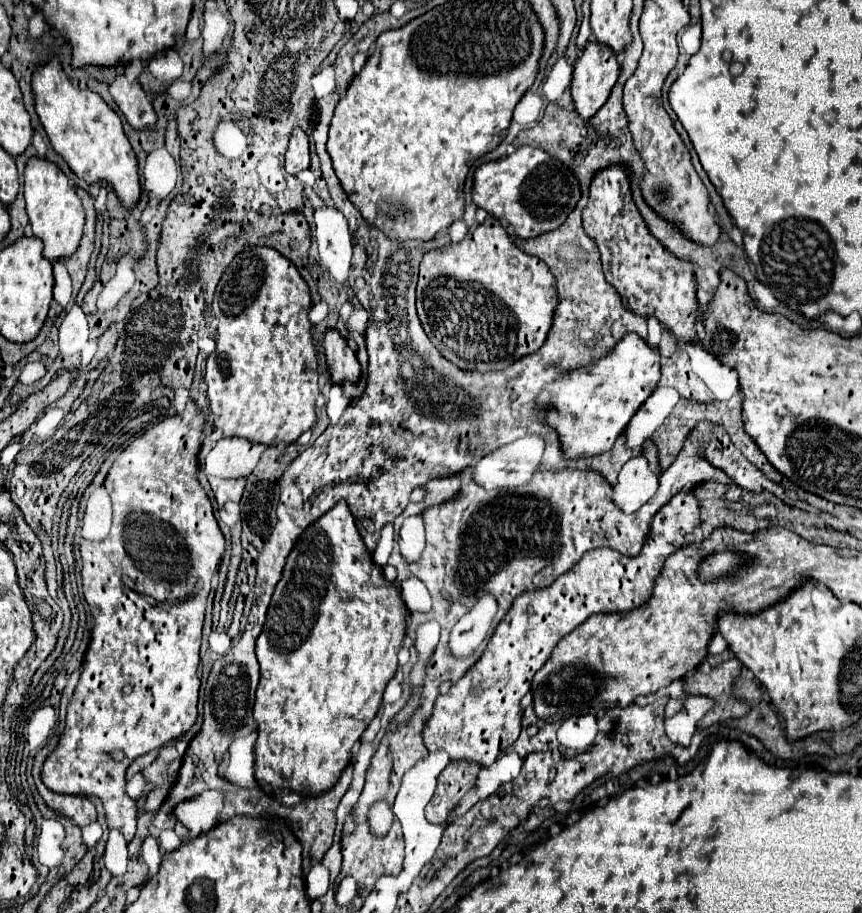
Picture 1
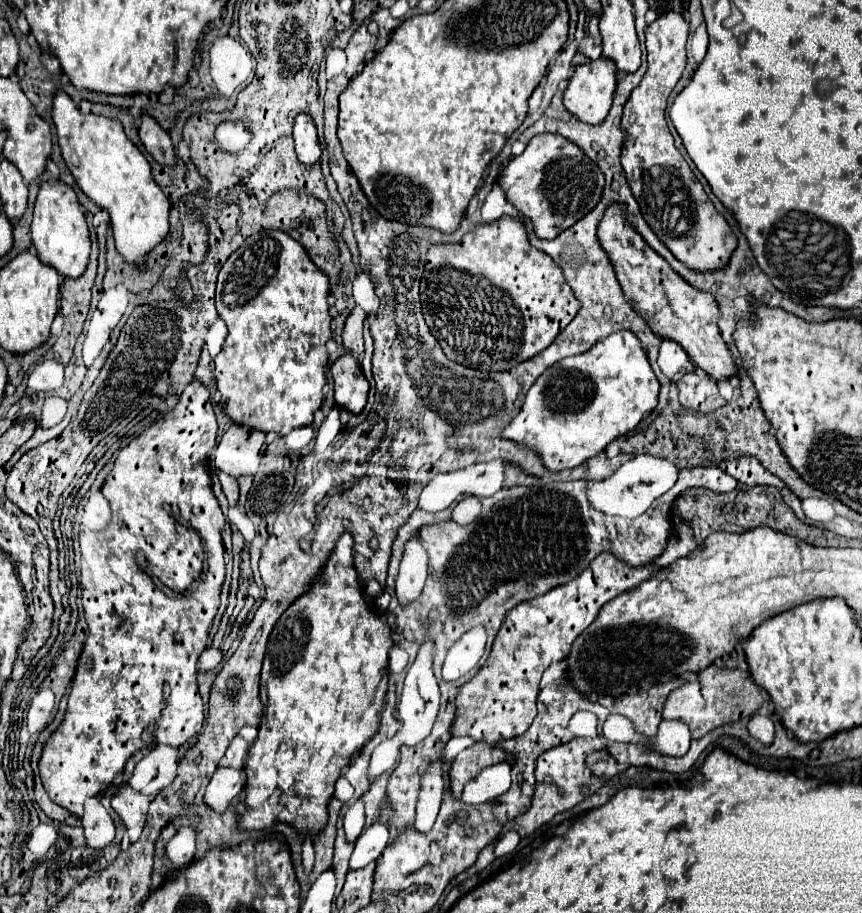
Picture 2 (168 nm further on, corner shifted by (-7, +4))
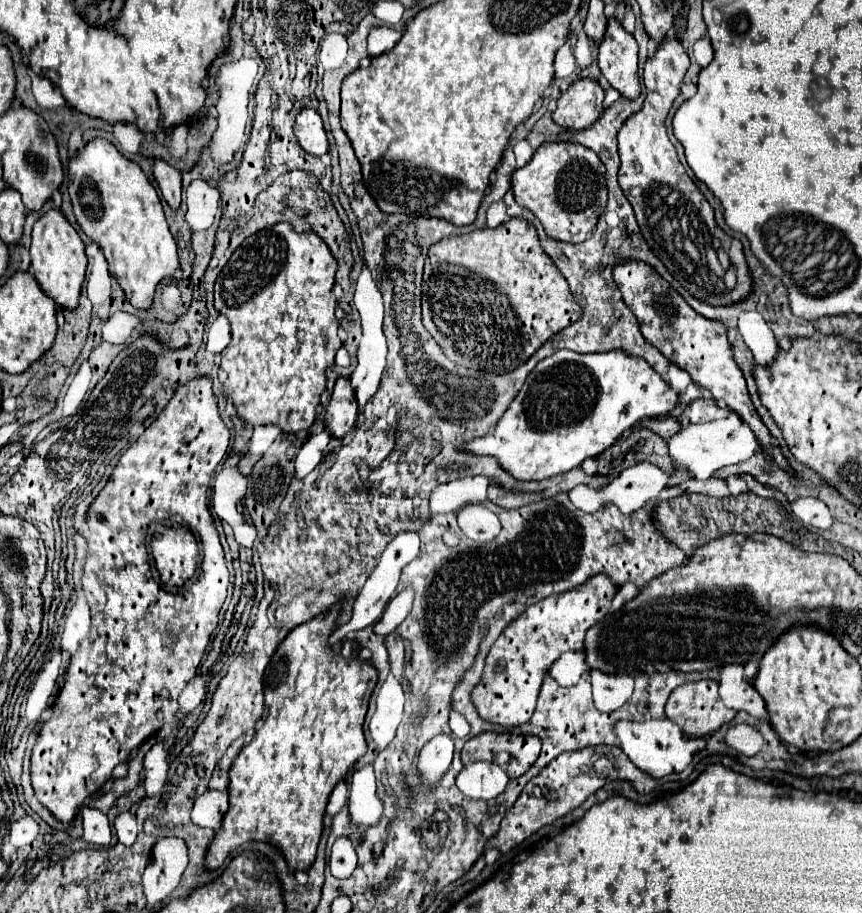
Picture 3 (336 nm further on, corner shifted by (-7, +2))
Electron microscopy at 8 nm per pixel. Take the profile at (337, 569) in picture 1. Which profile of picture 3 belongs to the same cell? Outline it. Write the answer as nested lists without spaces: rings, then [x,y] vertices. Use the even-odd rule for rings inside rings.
[[[336,602],[330,610],[314,616],[310,622],[298,624],[298,628],[288,632],[270,658],[270,664],[264,672],[266,708],[262,726],[256,736],[240,750],[230,768],[230,808],[224,816],[222,828],[216,832],[208,848],[208,868],[222,866],[228,852],[250,840],[274,842],[284,852],[290,870],[306,870],[314,862],[324,828],[328,796],[332,794],[338,780],[346,778],[350,766],[368,750],[362,724],[368,710],[368,700],[378,682],[378,670],[368,660],[360,660],[358,656],[344,658],[340,652],[332,650],[330,636],[336,630],[340,610],[342,602]]]

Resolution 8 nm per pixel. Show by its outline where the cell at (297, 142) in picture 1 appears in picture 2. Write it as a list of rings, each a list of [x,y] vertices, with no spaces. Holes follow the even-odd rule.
[[[298,114],[296,124],[294,124],[294,144],[296,144],[296,154],[302,164],[316,164],[320,160],[320,142],[316,136],[316,126],[314,120],[308,114]]]

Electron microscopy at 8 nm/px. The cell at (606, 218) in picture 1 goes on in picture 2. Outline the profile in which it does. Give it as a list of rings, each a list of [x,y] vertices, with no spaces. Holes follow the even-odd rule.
[[[618,204],[606,210],[606,216],[598,226],[598,240],[614,264],[616,278],[622,286],[626,300],[642,318],[646,318],[650,330],[658,338],[668,338],[678,342],[692,360],[692,364],[704,370],[716,382],[730,380],[732,376],[738,374],[732,354],[726,348],[718,328],[720,310],[714,296],[690,288],[678,274],[674,274],[674,270],[666,264],[666,260],[662,260],[642,240],[642,236],[638,236],[638,232],[634,232],[634,228],[626,224],[624,212],[622,208],[618,208]]]

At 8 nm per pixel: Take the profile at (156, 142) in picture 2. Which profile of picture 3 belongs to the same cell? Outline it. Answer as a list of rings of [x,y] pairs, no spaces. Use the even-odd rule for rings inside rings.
[[[152,158],[152,164],[154,164],[154,178],[156,178],[158,186],[160,186],[162,198],[172,208],[178,208],[180,206],[180,188],[182,188],[182,174],[180,174],[180,170],[170,166],[162,158]]]

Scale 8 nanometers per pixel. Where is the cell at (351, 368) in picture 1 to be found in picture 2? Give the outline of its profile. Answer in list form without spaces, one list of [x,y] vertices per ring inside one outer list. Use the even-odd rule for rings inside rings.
[[[352,354],[340,356],[332,364],[334,378],[334,402],[340,410],[348,410],[350,414],[360,414],[366,406],[368,398],[368,380],[364,378],[358,362]]]

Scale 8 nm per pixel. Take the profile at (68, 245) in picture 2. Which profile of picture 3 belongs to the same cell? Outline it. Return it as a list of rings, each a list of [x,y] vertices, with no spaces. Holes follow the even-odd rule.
[[[52,208],[50,212],[42,214],[32,230],[32,272],[50,298],[56,300],[58,306],[62,308],[76,308],[78,306],[78,296],[86,278],[86,254],[84,254],[84,242],[78,236],[76,228],[66,220],[64,212],[58,208]]]

